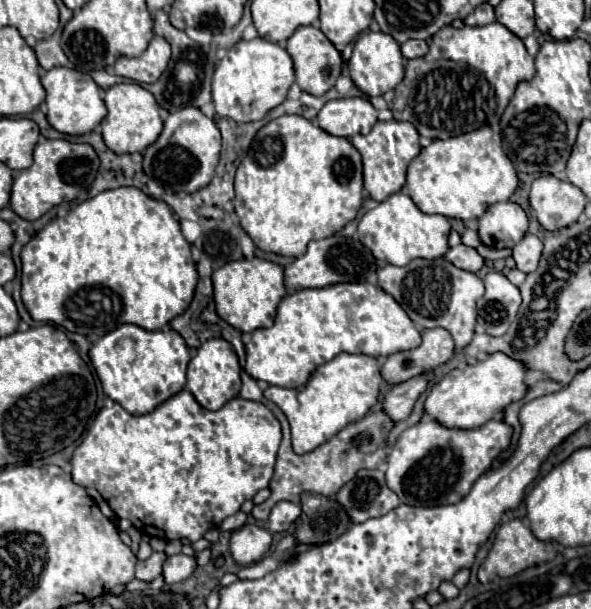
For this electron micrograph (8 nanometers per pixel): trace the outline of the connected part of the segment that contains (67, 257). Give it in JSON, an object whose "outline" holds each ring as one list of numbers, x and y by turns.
{"outline":[[139,188,105,190,77,204,65,218,51,220,23,246,21,270,21,298,31,318,83,334,91,342,127,322,145,330,161,330,191,304,199,278,191,260,191,244,183,238,171,208]]}

